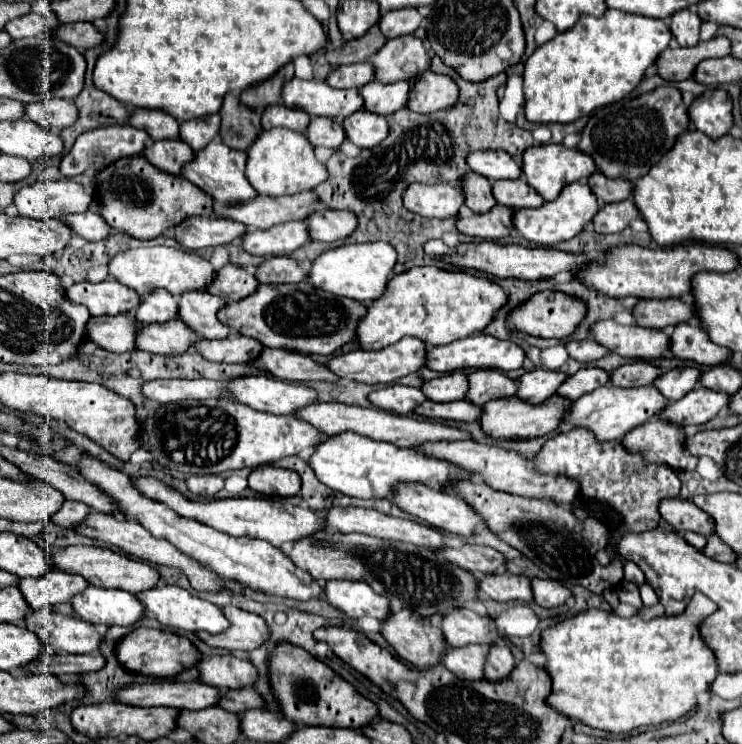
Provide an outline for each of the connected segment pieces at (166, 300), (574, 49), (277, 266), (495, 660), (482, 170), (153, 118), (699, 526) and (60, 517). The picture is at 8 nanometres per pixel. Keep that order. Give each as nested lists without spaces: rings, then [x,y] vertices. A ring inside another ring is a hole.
[[[159,288],[141,300],[135,310],[135,318],[139,318],[139,322],[169,322],[171,318],[177,318],[177,312],[177,298]]]
[[[607,10],[603,18],[581,16],[579,22],[571,30],[557,34],[553,40],[541,44],[527,58],[525,80],[523,80],[527,120],[537,122],[537,124],[551,124],[551,122],[569,124],[569,122],[579,120],[581,116],[591,114],[591,110],[599,106],[623,100],[629,92],[633,92],[645,80],[647,68],[651,68],[655,64],[655,58],[659,58],[659,54],[667,50],[671,38],[673,34],[665,20],[627,14],[619,10]]]
[[[269,258],[257,270],[257,280],[263,284],[283,284],[283,282],[303,282],[307,280],[307,270],[299,266],[293,258]]]
[[[493,644],[489,648],[487,666],[485,666],[487,680],[501,682],[503,678],[509,678],[511,676],[513,668],[515,668],[515,660],[513,660],[511,650],[507,646],[503,646],[503,644]]]
[[[505,150],[471,152],[467,156],[467,164],[473,172],[489,178],[491,182],[495,182],[495,180],[517,180],[523,176],[521,166]]]
[[[133,110],[129,124],[145,130],[153,140],[179,140],[179,122],[161,110]]]
[[[663,500],[659,506],[661,516],[675,528],[675,532],[697,532],[701,536],[711,536],[713,534],[713,526],[711,526],[711,518],[707,518],[707,514],[703,514],[691,500]]]
[[[67,500],[67,502],[63,502],[61,510],[57,510],[57,514],[51,520],[63,528],[71,528],[71,526],[79,524],[87,514],[89,514],[89,506],[85,506],[83,502]]]

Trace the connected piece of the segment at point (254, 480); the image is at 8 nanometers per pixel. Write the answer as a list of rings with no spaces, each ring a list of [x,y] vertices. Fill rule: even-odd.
[[[275,466],[255,468],[249,476],[249,488],[261,496],[289,498],[297,496],[301,490],[301,478],[293,470],[283,470]]]

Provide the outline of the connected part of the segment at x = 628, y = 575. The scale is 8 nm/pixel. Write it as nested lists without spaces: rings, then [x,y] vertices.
[[[625,560],[624,579],[637,584],[637,586],[641,586],[645,582],[645,575],[634,562]]]

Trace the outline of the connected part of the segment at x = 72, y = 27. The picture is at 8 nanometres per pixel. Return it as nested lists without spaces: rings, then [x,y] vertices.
[[[73,22],[73,24],[63,24],[55,32],[63,42],[75,46],[79,52],[85,52],[89,48],[101,46],[103,44],[103,34],[91,24],[91,22]]]

